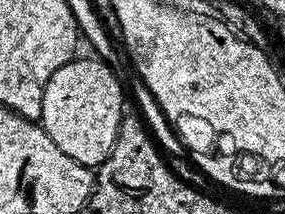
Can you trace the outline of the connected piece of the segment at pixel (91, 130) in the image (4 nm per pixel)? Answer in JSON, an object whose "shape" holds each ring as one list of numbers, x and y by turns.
{"shape":[[102,58,70,60,60,66,60,70,48,78,48,86,44,86,40,121,43,130,56,146,60,146,60,150,64,150,64,154,68,154,68,158,88,169,97,169,108,154,112,154,123,115,122,84]]}

